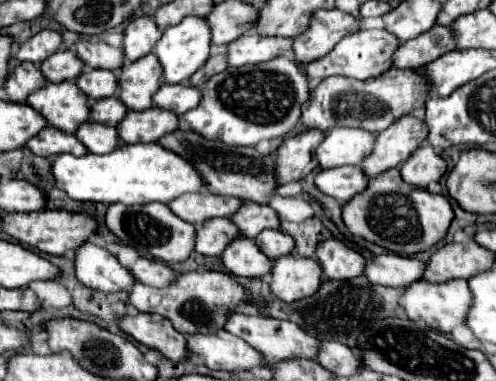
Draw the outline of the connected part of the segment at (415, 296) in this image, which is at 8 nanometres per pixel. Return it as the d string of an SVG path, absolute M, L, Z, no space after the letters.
M422 279L404 289L402 307L412 321L422 321L434 327L436 331L450 333L454 327L466 323L468 311L472 307L472 293L466 279L456 279L456 281L446 281L446 283L428 283Z

